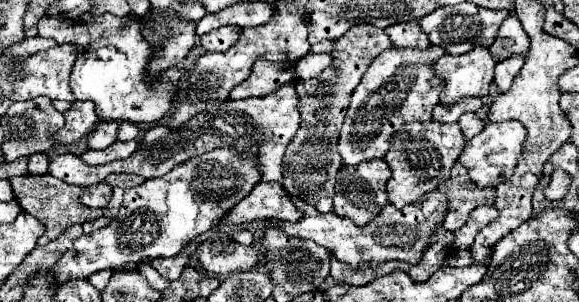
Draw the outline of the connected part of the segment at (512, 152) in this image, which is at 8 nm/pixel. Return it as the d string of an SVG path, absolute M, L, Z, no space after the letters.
M503 121L503 123L487 123L485 129L465 143L463 153L459 155L459 163L467 169L471 181L479 187L497 187L511 179L517 161L523 157L527 141L527 129L519 121Z

